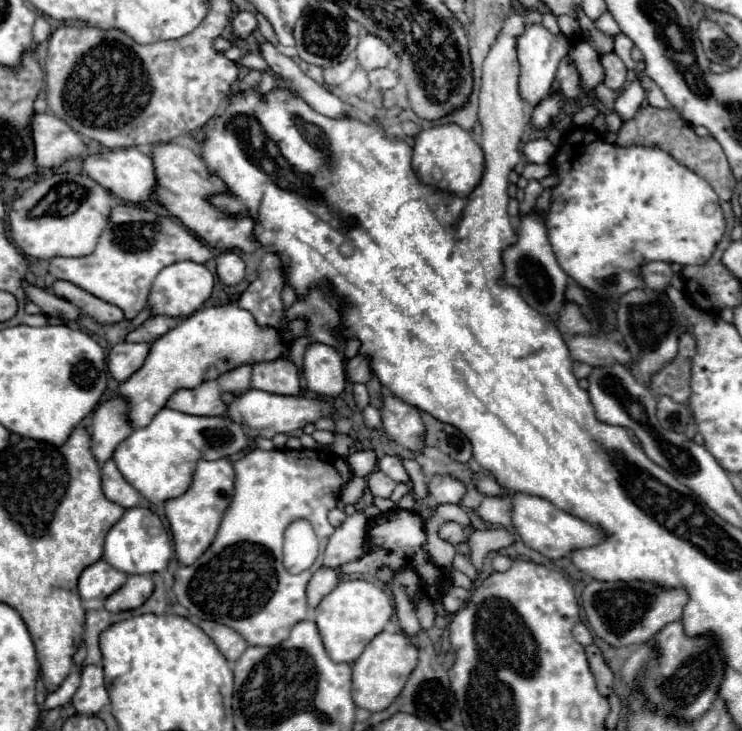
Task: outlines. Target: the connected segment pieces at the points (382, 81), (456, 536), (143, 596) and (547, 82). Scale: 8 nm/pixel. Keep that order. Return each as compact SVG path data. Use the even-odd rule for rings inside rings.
M379 68L379 70L371 70L369 72L369 80L375 88L379 90L389 90L397 84L397 74L389 68Z
M445 522L439 528L439 538L443 538L445 542L457 546L459 542L465 540L465 528L461 528L457 522Z
M129 576L127 582L105 600L105 610L109 612L127 612L137 610L145 604L145 600L153 594L153 580L151 576Z
M527 26L525 34L519 36L517 42L517 52L519 52L519 64L521 64L521 76L519 76L519 94L521 98L531 104L537 106L541 100L545 100L551 90L553 90L553 82L555 82L555 72L559 66L559 60L567 54L567 38L561 36L553 36L549 30L545 30L543 26Z

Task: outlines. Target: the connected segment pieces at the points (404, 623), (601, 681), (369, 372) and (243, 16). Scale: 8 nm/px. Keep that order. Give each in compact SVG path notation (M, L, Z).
M393 588L393 594L395 594L395 602L397 602L397 618L399 618L399 624L401 628L407 632L407 634L417 634L421 630L419 626L419 620L415 616L415 610L413 610L413 604L407 600L407 596L403 594L403 590L399 588Z
M595 644L587 646L585 652L587 652L587 658L589 658L589 668L591 668L591 672L597 680L597 690L603 696L609 696L613 692L613 672L611 672L611 668L603 660L603 654Z
M357 354L355 358L351 358L347 362L347 378L351 382L369 382L371 376L373 376L373 368L371 368L369 356Z
M237 12L231 20L231 36L233 40L247 40L251 32L257 28L257 20L249 12Z

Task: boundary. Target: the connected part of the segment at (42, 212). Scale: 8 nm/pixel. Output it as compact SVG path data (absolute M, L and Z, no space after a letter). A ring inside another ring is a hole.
M55 174L35 182L17 200L9 212L11 240L23 254L51 260L55 256L87 256L95 250L97 238L107 226L111 212L111 194L85 174Z

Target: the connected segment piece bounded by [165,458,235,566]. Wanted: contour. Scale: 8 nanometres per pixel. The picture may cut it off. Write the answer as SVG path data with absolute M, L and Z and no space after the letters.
M225 458L213 462L199 460L189 490L183 496L165 502L165 516L181 564L189 566L191 562L195 562L195 558L199 558L199 554L207 550L211 538L215 538L215 530L219 528L223 510L229 506L233 494L233 480L235 480L235 472L229 460Z

